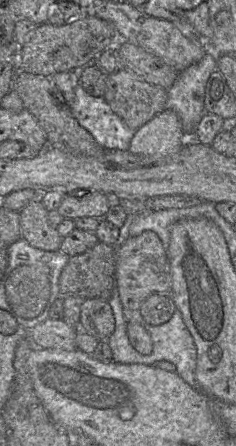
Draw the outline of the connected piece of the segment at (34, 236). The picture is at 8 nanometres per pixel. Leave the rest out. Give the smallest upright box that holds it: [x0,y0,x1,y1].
[19,197,63,251]

